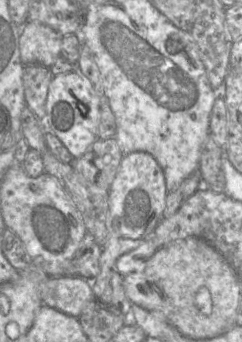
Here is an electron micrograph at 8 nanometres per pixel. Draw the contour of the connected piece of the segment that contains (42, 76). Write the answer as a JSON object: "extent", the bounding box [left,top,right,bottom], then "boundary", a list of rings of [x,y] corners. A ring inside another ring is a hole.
{"extent":[23,64,53,120],"boundary":[[[41,64],[24,67],[23,88],[26,105],[40,120],[46,115],[47,94],[53,76],[50,68]]]}

